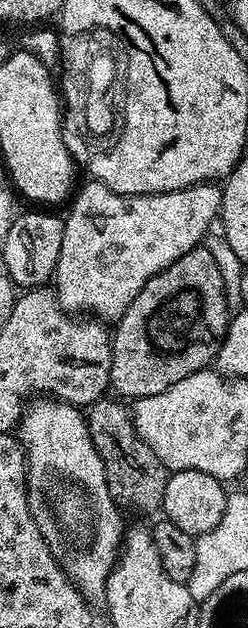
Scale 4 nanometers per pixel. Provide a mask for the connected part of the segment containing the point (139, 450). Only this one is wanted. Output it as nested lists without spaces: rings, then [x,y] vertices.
[[[111,397],[99,398],[86,410],[88,429],[94,432],[96,448],[104,462],[106,484],[121,507],[129,506],[144,514],[152,514],[155,510],[157,513],[164,504],[170,471],[162,464],[162,460],[158,460],[158,456],[154,456],[150,444],[142,440],[142,436],[132,425],[129,407],[123,401]]]

